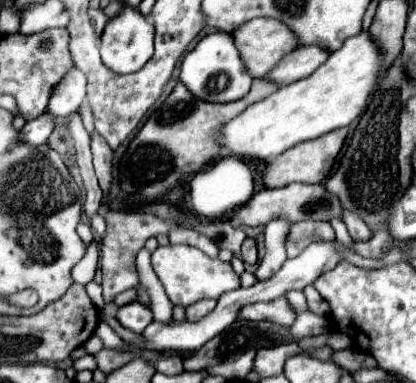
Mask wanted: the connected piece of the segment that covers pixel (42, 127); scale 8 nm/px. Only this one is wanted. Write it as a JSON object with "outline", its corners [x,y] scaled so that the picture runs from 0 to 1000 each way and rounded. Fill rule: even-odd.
{"outline":[[[101,295],[96,305],[67,316],[48,347],[43,347],[43,368],[67,373],[67,379],[101,379],[115,368],[115,352],[130,337],[130,311],[120,295]]]}

